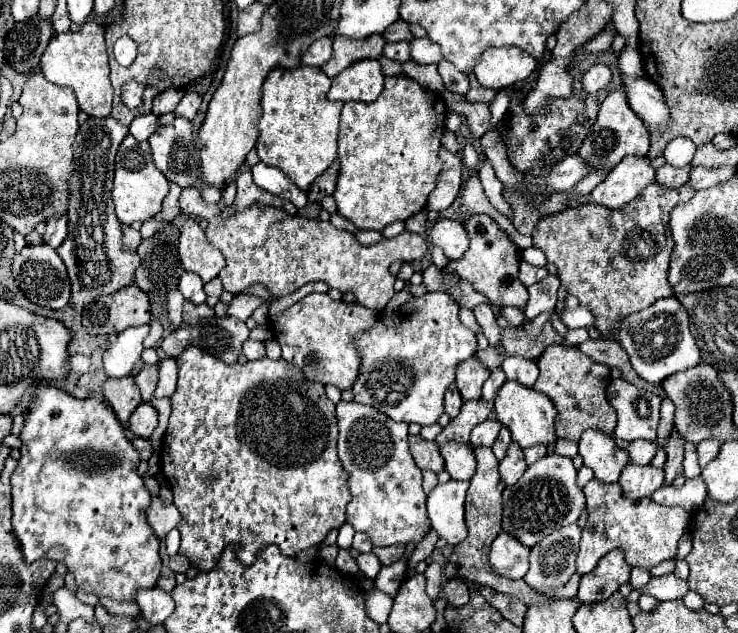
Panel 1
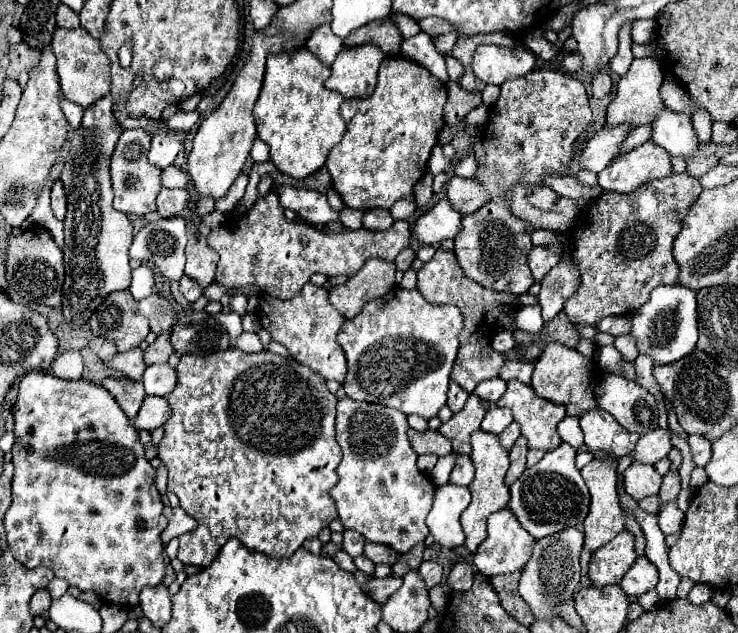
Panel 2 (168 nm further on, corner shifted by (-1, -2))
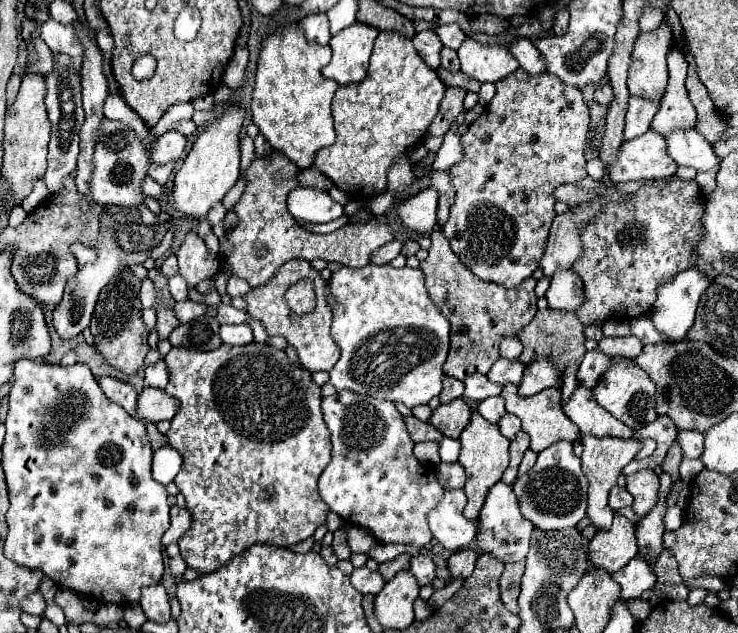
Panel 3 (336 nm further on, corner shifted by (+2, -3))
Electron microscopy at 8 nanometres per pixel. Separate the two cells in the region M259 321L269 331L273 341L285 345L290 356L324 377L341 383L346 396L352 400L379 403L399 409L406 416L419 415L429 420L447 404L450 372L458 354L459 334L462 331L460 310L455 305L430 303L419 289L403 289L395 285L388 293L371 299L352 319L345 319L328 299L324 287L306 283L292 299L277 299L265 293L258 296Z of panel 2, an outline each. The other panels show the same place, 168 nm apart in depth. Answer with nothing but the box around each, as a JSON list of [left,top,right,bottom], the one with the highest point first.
[[258,283,347,382],[336,285,463,420]]

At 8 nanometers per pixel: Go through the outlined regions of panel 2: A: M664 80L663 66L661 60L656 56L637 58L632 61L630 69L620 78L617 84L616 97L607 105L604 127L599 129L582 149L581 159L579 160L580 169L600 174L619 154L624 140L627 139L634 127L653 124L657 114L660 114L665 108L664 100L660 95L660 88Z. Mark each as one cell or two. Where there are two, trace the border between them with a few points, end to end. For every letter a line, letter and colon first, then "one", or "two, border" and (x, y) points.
A: two, border (605, 124), (627, 122), (633, 127)

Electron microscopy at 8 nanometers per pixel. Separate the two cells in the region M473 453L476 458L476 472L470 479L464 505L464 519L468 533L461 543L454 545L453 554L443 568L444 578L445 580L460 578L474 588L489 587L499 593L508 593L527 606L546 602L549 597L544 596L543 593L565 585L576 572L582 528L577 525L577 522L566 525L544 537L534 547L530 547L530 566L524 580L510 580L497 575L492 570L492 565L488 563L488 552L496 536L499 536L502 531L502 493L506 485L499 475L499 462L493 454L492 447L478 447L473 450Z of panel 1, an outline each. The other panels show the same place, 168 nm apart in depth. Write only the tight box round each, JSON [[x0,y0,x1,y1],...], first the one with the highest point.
[[443,447,549,606],[524,523,582,592]]

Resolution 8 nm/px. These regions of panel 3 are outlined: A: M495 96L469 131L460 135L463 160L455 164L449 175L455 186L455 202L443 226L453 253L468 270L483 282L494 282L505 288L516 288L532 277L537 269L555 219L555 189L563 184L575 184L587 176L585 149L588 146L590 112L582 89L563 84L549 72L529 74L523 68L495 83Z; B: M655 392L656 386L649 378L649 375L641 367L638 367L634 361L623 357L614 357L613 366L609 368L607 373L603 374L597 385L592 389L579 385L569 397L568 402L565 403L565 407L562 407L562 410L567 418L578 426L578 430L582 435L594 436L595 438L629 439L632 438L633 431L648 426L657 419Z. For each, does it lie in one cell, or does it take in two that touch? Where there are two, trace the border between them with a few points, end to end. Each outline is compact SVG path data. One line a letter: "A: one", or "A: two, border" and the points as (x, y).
A: one
B: two, border (590, 389), (589, 392), (592, 398), (599, 405), (634, 430)

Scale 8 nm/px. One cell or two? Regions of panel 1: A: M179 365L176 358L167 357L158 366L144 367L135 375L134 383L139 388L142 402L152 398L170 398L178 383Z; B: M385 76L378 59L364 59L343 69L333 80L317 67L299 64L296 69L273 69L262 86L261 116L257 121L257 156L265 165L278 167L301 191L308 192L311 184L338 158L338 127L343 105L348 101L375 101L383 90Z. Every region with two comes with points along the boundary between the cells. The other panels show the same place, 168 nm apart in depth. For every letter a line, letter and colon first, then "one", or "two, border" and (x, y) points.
A: two, border (158, 366), (157, 381), (153, 391), (154, 397)
B: two, border (332, 80), (326, 96), (330, 100), (339, 100), (343, 104)

